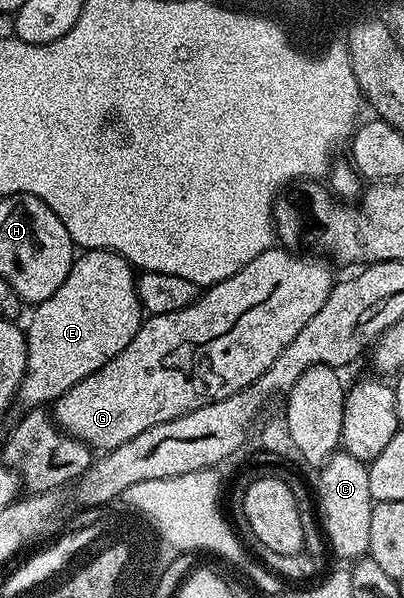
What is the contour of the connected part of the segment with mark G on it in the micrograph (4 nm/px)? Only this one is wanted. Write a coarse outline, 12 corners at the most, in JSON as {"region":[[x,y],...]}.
{"region":[[256,254],[52,405],[109,450],[253,384],[328,302]]}

